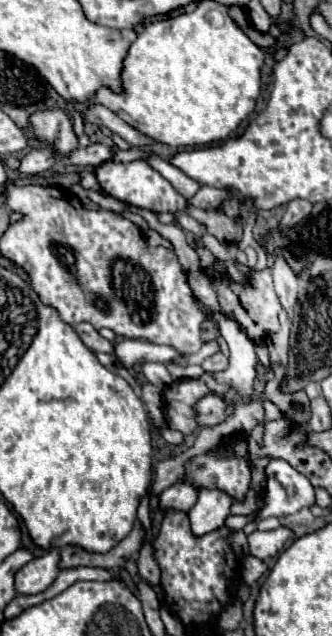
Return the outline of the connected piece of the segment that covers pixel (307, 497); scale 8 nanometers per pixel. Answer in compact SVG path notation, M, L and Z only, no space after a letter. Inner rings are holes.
M270 461L266 465L266 489L262 499L264 505L256 509L256 519L244 527L246 535L256 531L258 521L266 517L286 517L304 507L312 507L314 487L286 461Z

